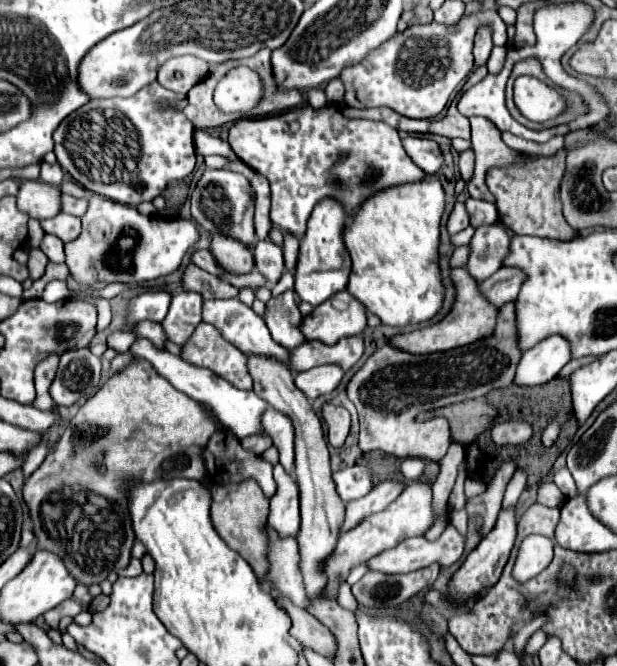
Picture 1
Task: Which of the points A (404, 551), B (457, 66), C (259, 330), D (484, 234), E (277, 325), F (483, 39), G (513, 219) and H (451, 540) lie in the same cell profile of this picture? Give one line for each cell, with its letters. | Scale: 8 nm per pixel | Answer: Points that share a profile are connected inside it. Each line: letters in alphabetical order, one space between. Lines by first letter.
A H
B
C
D
E
F
G

